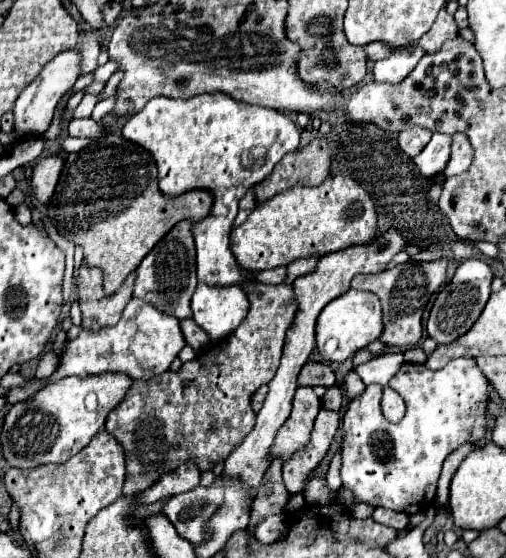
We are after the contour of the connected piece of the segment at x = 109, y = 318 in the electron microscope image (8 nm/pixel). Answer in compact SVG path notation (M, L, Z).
M80 266L78 274L78 302L82 310L82 328L100 330L104 326L116 326L124 306L132 298L132 286L136 280L136 272L132 272L120 290L114 296L104 296L102 292L102 270Z

